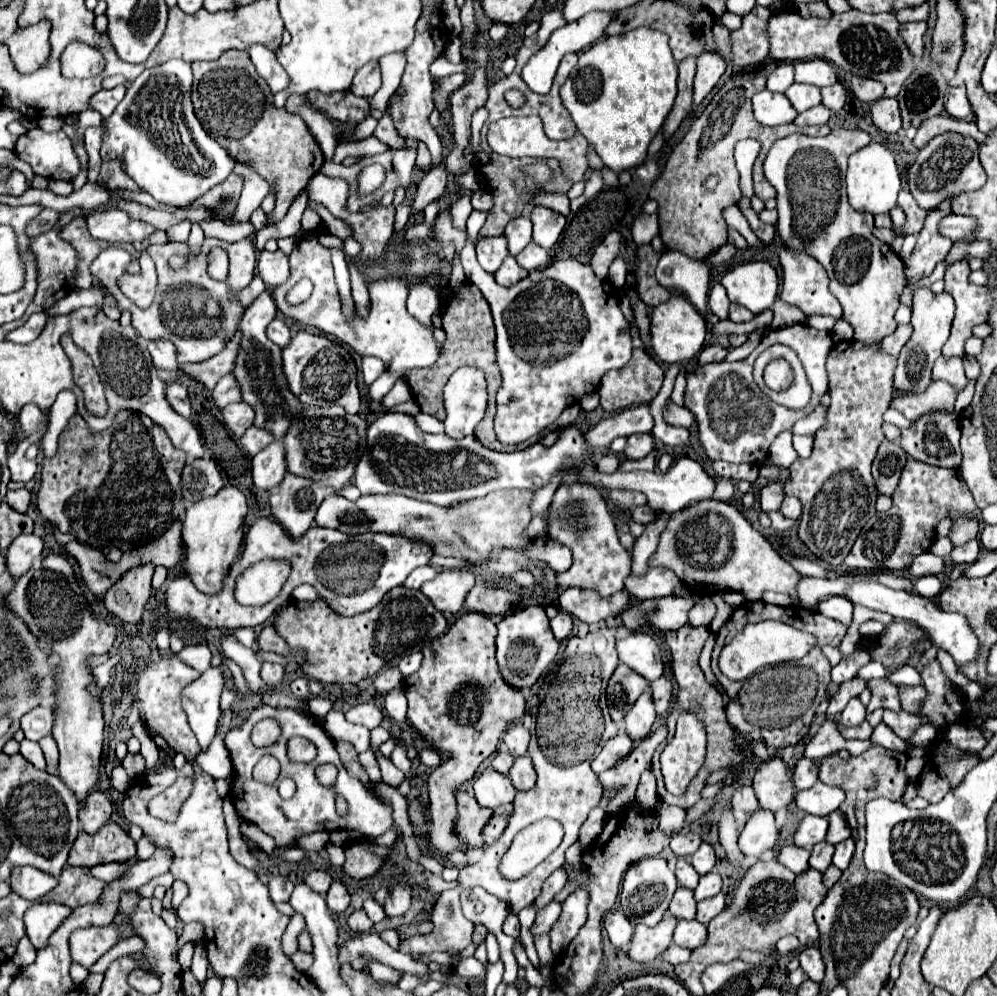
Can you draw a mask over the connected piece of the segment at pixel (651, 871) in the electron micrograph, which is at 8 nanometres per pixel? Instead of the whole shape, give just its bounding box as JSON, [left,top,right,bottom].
[621,856,677,926]

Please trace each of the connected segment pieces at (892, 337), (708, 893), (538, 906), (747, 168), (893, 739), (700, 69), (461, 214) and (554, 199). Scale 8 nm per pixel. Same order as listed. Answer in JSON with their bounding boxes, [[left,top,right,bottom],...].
[[881,324,911,356],[693,872,721,902],[533,870,567,912],[734,139,761,198],[871,722,911,752],[693,54,725,106],[451,188,473,228],[531,194,571,216]]

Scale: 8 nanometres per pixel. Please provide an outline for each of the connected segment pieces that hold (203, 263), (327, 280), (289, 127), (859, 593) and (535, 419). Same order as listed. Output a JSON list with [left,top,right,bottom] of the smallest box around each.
[[91,238,257,364],[271,224,439,378],[191,50,323,224],[845,582,979,666],[461,242,631,444]]

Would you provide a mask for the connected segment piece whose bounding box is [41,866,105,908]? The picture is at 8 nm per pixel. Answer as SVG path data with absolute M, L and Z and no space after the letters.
M67 866L59 876L59 886L53 892L45 894L41 902L57 902L69 908L77 908L89 902L97 902L105 884L103 880L91 878L87 868L71 868Z

